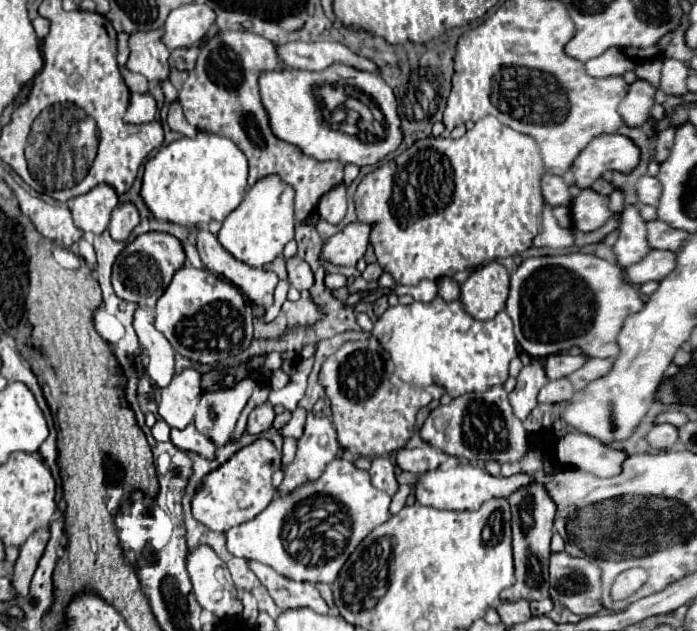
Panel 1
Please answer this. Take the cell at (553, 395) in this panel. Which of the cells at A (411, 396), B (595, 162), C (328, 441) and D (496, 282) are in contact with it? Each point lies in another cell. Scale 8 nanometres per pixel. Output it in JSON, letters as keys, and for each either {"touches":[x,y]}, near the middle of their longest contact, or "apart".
{"A":"apart","B":"apart","C":"apart","D":"apart"}

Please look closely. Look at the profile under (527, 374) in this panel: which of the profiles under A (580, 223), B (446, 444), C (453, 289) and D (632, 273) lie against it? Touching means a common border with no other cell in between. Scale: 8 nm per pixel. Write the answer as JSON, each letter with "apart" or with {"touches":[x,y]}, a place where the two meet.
{"A":"apart","B":{"touches":[513,410]},"C":"apart","D":"apart"}

